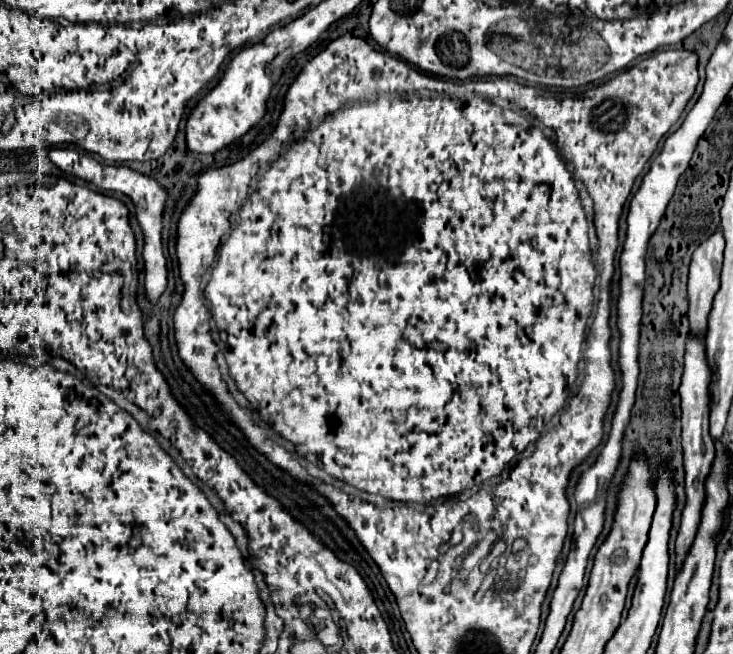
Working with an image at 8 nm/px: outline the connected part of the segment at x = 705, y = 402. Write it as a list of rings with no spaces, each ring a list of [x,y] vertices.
[[[697,339],[687,341],[687,353],[685,353],[685,371],[679,387],[681,395],[681,423],[683,423],[683,467],[685,467],[685,493],[687,503],[681,513],[681,527],[675,541],[675,555],[677,555],[677,571],[681,569],[693,539],[697,535],[699,523],[701,523],[701,509],[705,505],[705,481],[711,473],[713,459],[715,459],[715,443],[709,435],[709,381],[711,381],[711,369],[707,365],[705,357],[705,343]]]

